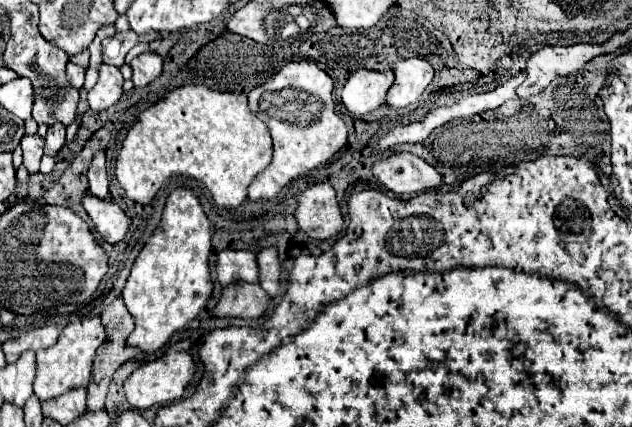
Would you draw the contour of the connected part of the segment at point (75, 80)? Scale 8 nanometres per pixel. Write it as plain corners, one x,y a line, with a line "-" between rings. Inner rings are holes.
67,64
67,78
71,82
71,86
75,88
81,88
83,82
85,82
85,68
79,66
79,64

